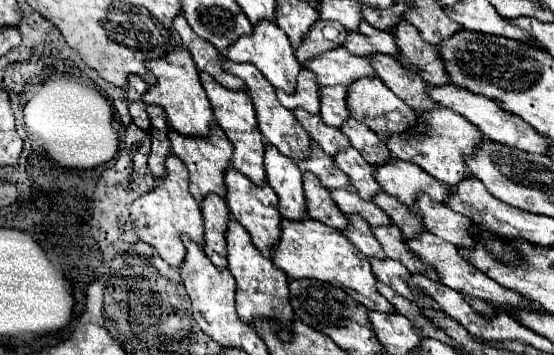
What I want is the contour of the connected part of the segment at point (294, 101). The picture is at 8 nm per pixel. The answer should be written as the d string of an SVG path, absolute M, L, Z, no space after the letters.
M300 70L298 74L298 80L296 80L296 90L294 94L288 94L288 92L282 92L280 88L276 90L276 98L278 102L288 108L288 110L294 110L294 108L304 108L306 112L310 114L318 114L320 110L320 98L318 98L318 84L316 84L316 76L312 72L306 72L306 70Z

